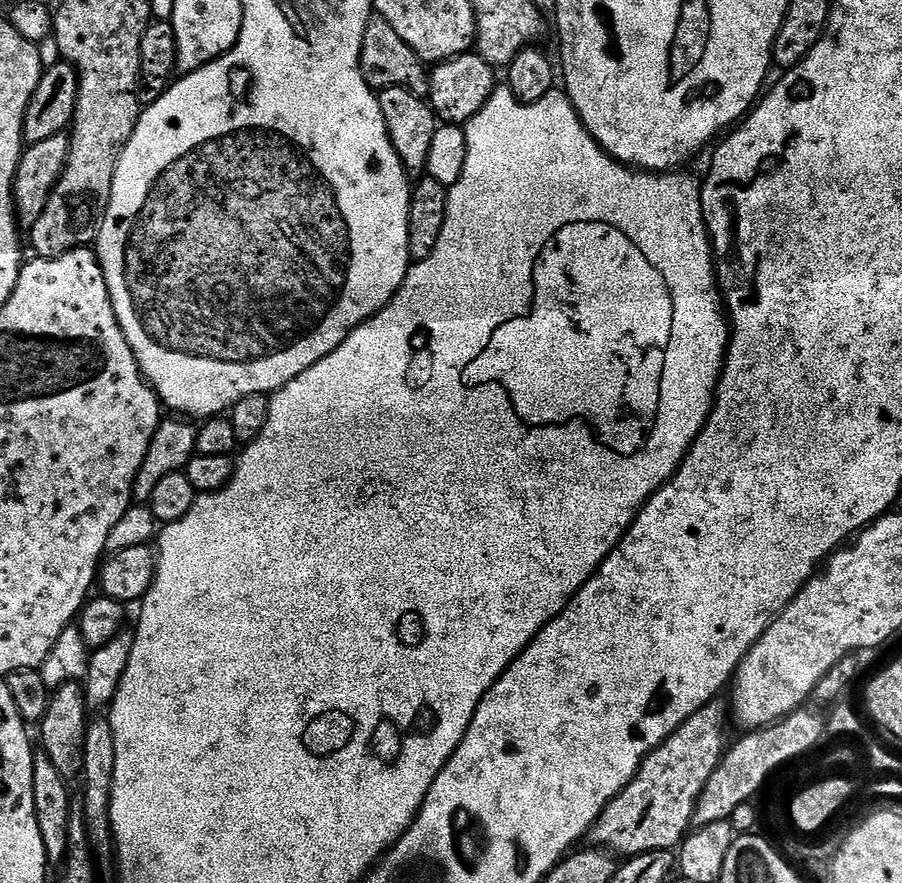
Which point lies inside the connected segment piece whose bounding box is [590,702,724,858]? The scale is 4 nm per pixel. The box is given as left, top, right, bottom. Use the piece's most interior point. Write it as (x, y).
(652, 811)

